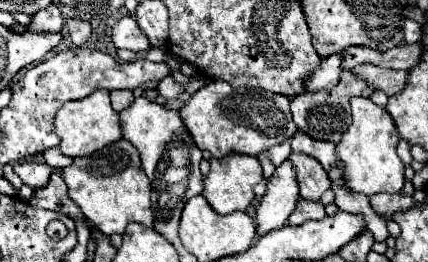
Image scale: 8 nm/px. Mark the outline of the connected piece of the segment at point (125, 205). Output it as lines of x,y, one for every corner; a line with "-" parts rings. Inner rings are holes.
124,138
100,152
76,158
68,168
64,168
62,178
68,186
68,196
102,234
124,234
130,222
152,226
154,212
150,204
150,180
142,170
138,150

